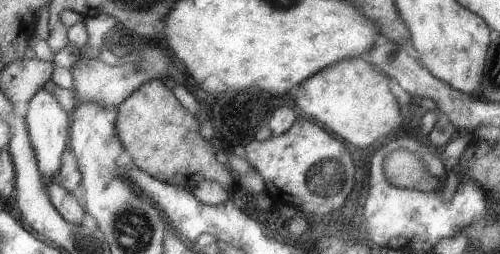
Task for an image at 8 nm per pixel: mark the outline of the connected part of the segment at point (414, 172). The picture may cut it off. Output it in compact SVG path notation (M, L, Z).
M405 148L393 150L385 156L383 169L391 184L400 188L415 188L420 192L435 192L441 182L435 176L427 175L418 166L416 155Z

